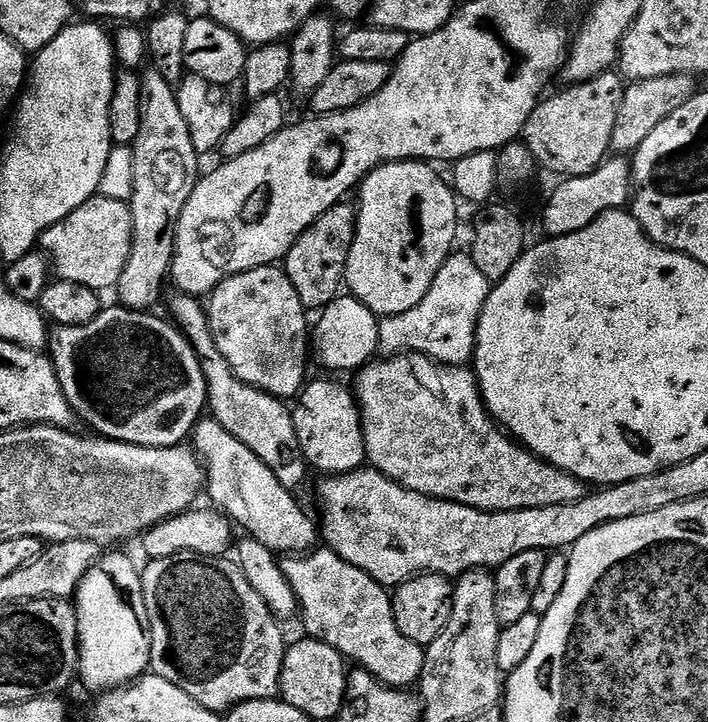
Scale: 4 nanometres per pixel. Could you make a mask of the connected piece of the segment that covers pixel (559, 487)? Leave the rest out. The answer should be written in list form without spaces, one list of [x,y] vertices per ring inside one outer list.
[[[401,354],[376,358],[355,373],[354,400],[360,403],[367,463],[403,488],[439,500],[458,502],[487,512],[576,504],[586,494],[584,481],[540,460],[511,439],[492,419],[480,395],[480,381],[468,366],[445,366],[428,356]]]

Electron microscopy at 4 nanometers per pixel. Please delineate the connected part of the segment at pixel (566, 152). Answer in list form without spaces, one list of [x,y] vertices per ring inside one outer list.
[[[609,70],[585,84],[565,87],[565,92],[557,96],[541,99],[522,133],[523,143],[528,145],[537,165],[557,172],[560,178],[585,176],[599,168],[610,156],[625,87],[625,77]]]

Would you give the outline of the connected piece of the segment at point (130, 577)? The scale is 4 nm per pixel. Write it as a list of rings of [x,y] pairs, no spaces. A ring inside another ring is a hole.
[[[108,555],[88,571],[74,597],[80,631],[79,679],[95,694],[123,688],[143,677],[152,663],[152,634],[148,627],[148,611],[144,601],[141,569],[128,556]]]

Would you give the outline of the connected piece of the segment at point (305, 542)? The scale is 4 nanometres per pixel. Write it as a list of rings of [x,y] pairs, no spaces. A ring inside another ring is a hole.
[[[213,418],[201,419],[194,433],[194,448],[202,457],[206,469],[206,492],[212,495],[217,509],[223,512],[233,525],[245,528],[247,535],[253,540],[262,542],[277,554],[307,554],[317,547],[318,524],[304,513],[297,497],[234,434],[230,434]]]

